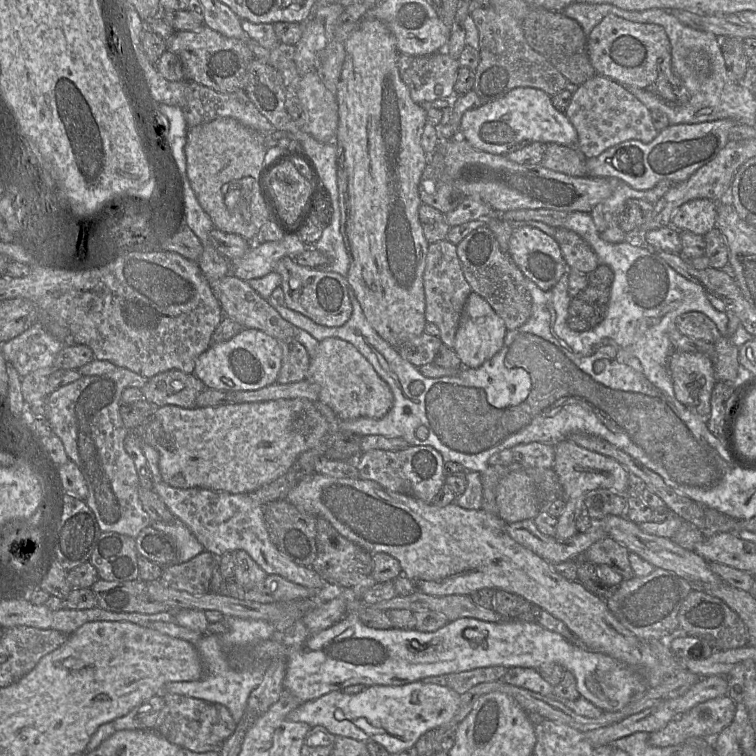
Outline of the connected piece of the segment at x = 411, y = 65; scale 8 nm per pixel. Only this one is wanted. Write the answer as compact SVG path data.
M446 50L425 56L399 52L397 64L400 77L415 103L452 100L456 96L454 84L460 64Z

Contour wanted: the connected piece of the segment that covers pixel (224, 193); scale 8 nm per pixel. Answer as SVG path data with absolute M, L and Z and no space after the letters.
M216 118L210 122L188 129L184 153L187 176L202 209L209 215L215 228L236 234L249 242L257 240L264 223L269 220L267 207L260 195L258 176L263 168L267 148L265 137L232 118Z

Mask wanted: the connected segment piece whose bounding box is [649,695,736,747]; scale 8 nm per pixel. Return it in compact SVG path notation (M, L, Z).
M728 695L707 700L672 719L664 728L650 733L649 744L655 747L668 747L681 745L689 738L713 739L732 723L735 712L736 703Z

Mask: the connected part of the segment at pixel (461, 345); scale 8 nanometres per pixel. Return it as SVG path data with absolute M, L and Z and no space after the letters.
M471 291L463 308L457 328L453 350L465 368L477 368L492 358L503 346L507 328L489 303Z

